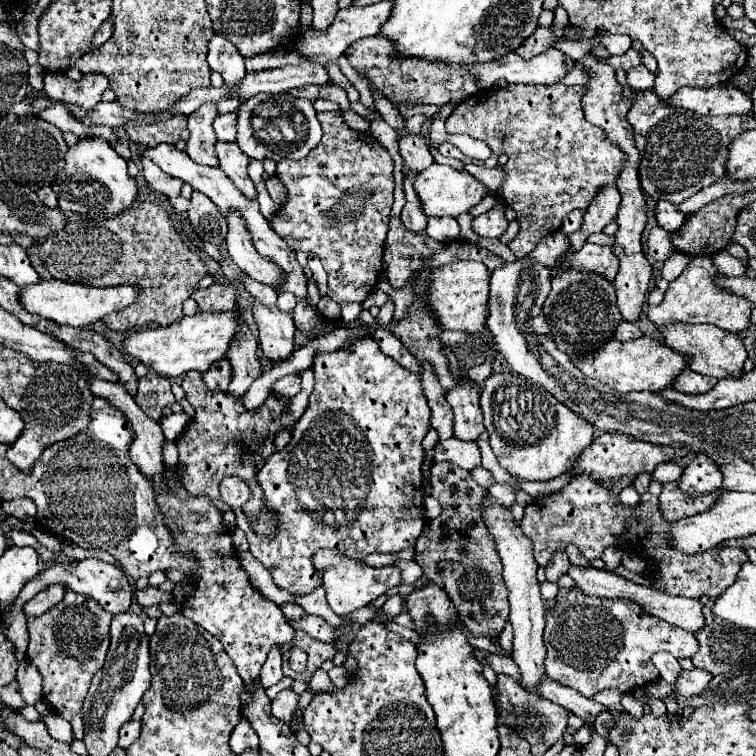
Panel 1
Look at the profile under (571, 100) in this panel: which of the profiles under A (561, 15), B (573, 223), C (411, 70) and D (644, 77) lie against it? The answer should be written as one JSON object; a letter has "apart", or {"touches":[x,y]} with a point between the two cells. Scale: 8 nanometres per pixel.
{"A":"apart","B":{"touches":[567,214]},"C":{"touches":[469,96]},"D":"apart"}

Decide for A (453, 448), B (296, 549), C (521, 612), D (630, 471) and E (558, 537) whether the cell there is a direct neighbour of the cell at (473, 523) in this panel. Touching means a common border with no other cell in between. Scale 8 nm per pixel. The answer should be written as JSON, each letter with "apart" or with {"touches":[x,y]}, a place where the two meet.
{"A":{"touches":[453,464]},"B":{"touches":[420,535]},"C":{"touches":[499,557]},"D":"apart","E":"apart"}

